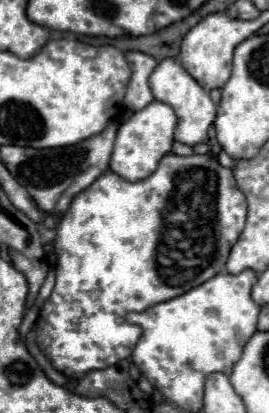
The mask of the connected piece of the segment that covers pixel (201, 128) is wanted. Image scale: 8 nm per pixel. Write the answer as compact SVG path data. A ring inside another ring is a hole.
M166 58L158 64L158 68L150 74L150 88L152 88L154 98L158 102L164 102L170 108L174 108L174 112L178 116L178 126L176 126L176 134L174 134L176 142L186 144L186 146L196 146L196 144L202 144L208 140L208 128L216 120L216 104L202 90L202 86L174 58Z

